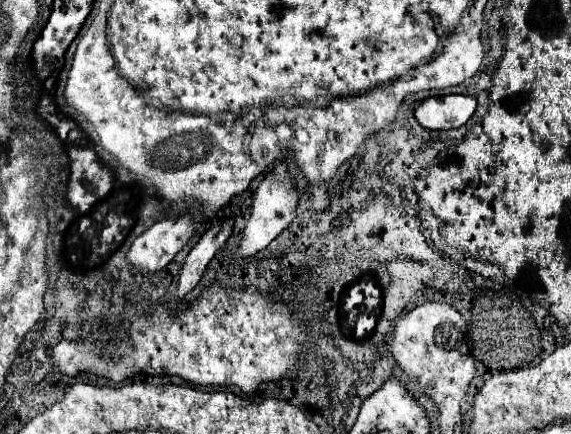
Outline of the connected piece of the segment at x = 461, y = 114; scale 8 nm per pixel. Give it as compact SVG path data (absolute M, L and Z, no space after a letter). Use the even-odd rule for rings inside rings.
M470 95L428 97L414 103L414 117L426 129L454 129L464 125L476 109L476 99Z

